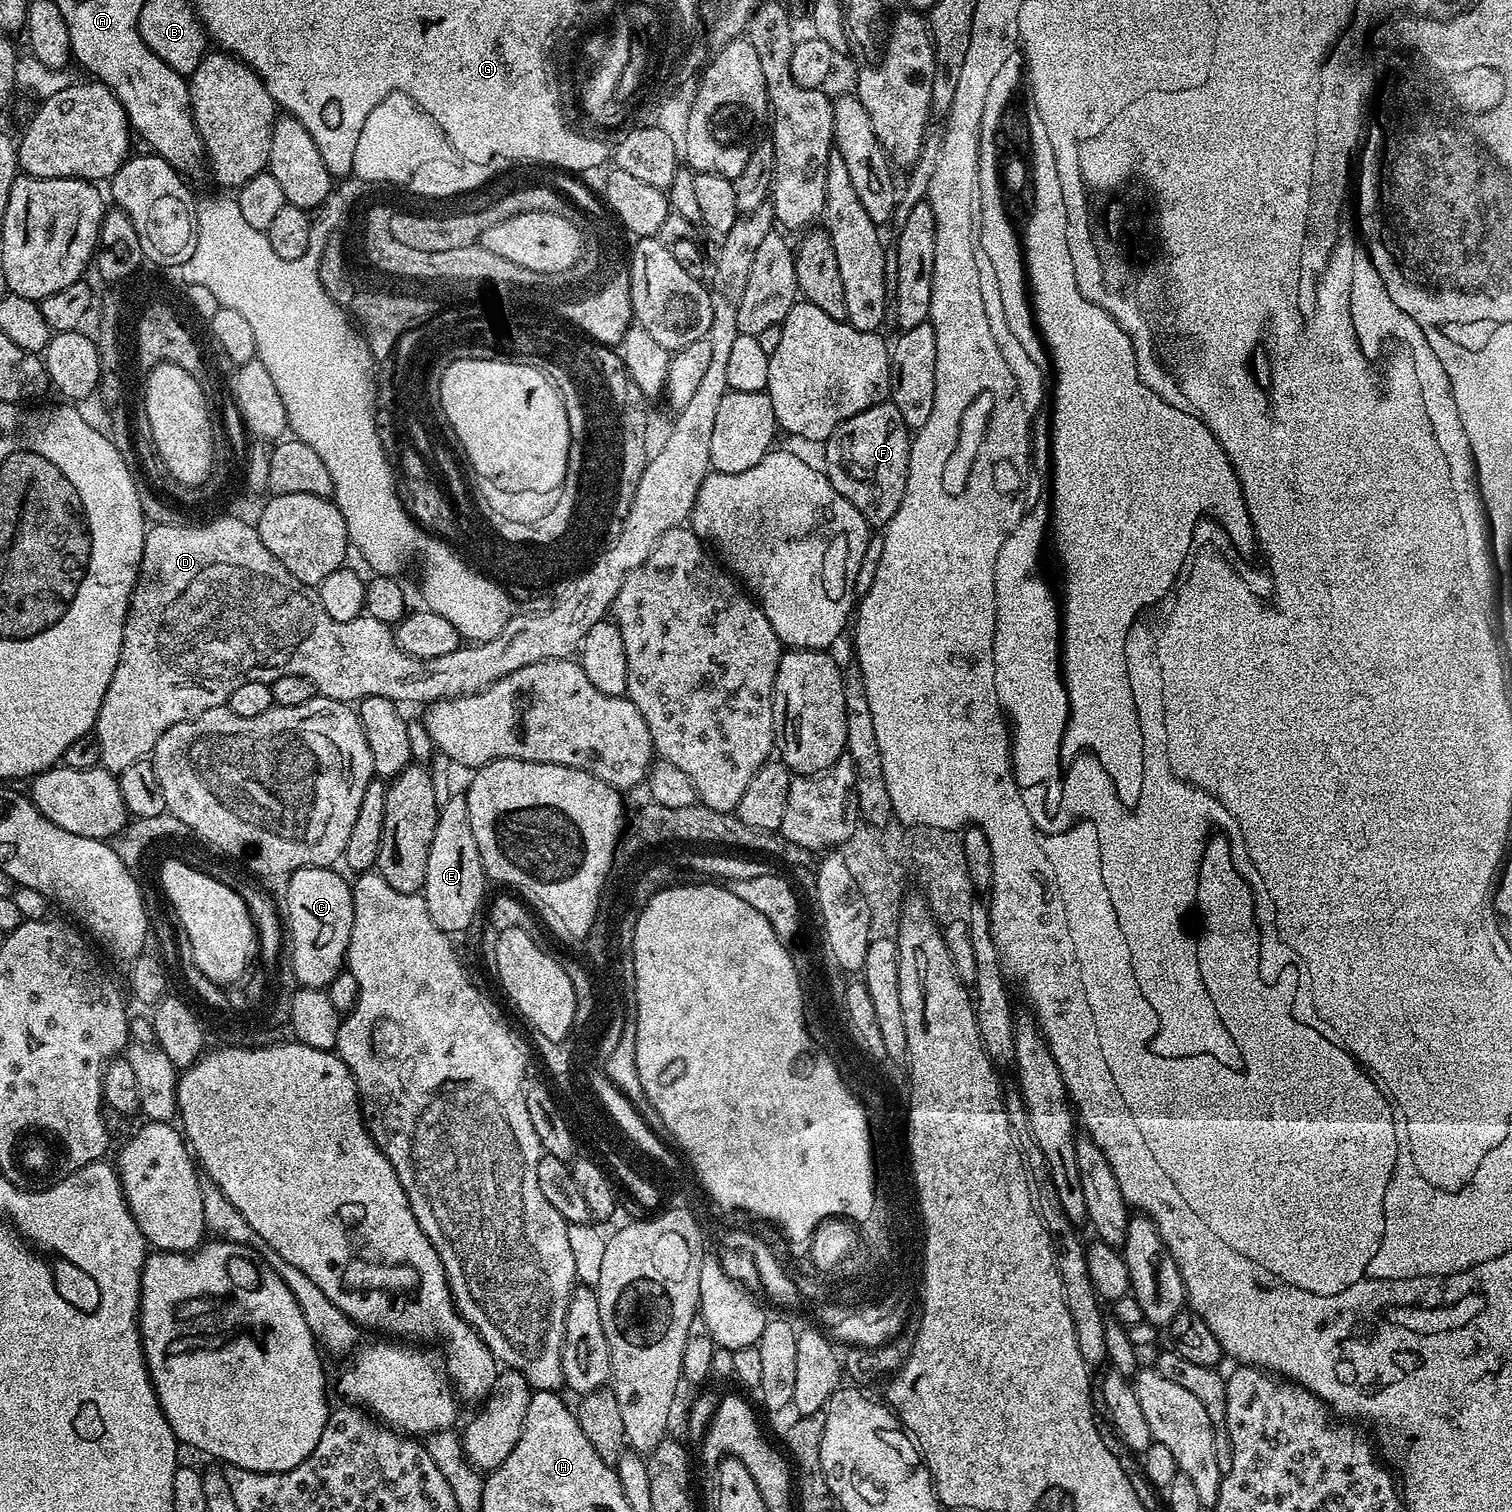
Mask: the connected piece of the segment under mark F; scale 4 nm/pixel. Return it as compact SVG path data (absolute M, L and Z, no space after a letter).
M887 400L847 419L824 442L825 476L871 527L885 527L901 505L909 476L911 437L902 414Z

